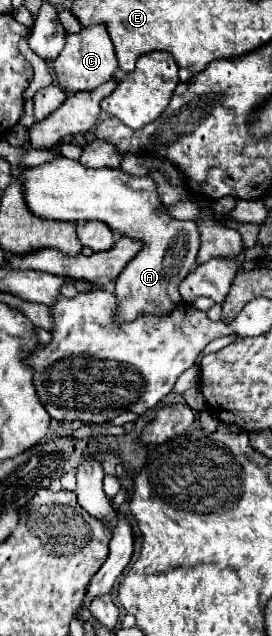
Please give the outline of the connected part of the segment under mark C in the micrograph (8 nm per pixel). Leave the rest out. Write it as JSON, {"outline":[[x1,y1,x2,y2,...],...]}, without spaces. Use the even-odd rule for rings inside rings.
{"outline":[[102,24,82,28,78,34,66,34,66,44,60,56,52,62,54,76,58,86,64,92,88,92,98,88,100,84,112,80,118,72,118,62,114,56,114,46,110,42,110,36]]}

